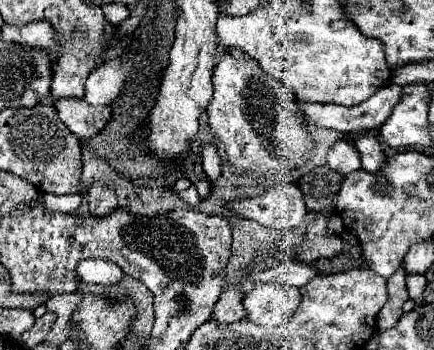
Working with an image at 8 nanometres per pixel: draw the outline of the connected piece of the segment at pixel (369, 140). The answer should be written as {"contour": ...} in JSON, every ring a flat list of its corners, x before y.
{"contour":[[366,132,362,136,358,136,354,140,354,148,360,152,360,160,362,160,362,168,368,172,376,172,382,168,382,164,386,162,386,156,380,148,378,142,378,132]]}

